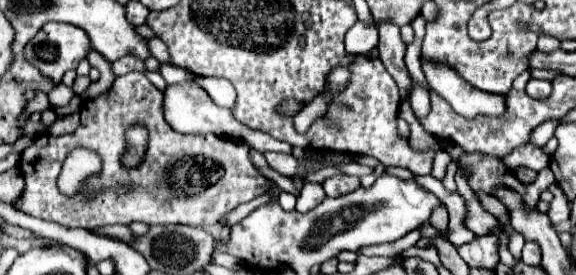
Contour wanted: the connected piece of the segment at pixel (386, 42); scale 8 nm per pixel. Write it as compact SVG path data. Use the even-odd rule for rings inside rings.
M378 22L378 50L380 50L380 60L384 62L386 70L390 72L390 76L396 80L398 88L400 88L400 96L406 98L408 90L410 90L410 76L408 70L404 66L404 52L406 52L406 44L400 40L400 28L392 22Z

